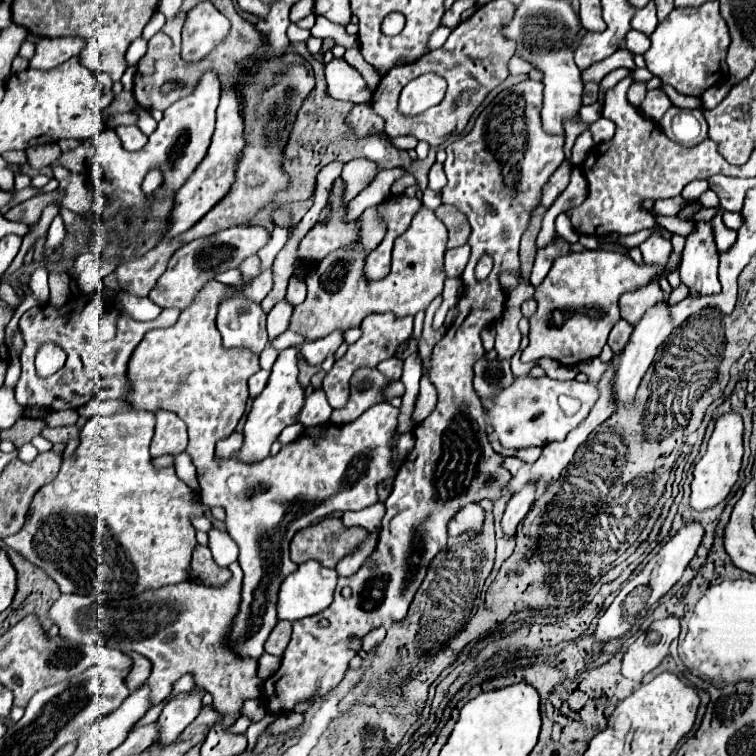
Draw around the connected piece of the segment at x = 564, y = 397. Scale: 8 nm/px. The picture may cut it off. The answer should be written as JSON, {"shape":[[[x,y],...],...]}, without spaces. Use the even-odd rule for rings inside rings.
{"shape":[[[516,377],[516,381],[502,389],[500,395],[486,405],[490,425],[504,447],[544,447],[550,441],[560,441],[568,435],[580,421],[586,419],[588,411],[598,399],[598,385],[586,381],[554,381],[550,377]]]}

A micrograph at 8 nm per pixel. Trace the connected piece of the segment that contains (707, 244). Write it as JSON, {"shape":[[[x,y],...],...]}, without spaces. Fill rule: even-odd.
{"shape":[[[700,221],[696,231],[686,237],[686,247],[680,263],[680,279],[690,289],[690,297],[706,297],[720,293],[718,281],[718,249],[712,235],[712,225]]]}

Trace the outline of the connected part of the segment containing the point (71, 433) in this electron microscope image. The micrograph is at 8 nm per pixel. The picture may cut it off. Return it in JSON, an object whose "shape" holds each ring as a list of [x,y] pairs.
{"shape":[[[70,425],[70,427],[56,427],[56,429],[50,429],[46,427],[44,433],[48,441],[52,443],[68,443],[70,439],[80,439],[80,429],[76,425]]]}

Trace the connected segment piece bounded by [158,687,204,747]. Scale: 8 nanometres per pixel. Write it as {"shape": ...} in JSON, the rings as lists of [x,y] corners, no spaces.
{"shape":[[[194,687],[190,695],[178,695],[162,709],[158,719],[162,747],[172,745],[178,739],[178,735],[194,721],[194,717],[202,707],[202,695],[204,695],[204,689]]]}

